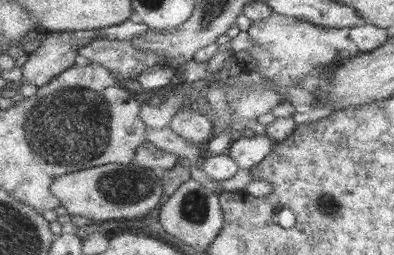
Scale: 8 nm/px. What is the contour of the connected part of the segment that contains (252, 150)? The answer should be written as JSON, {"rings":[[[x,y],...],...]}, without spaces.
{"rings":[[[267,134],[250,138],[236,136],[231,144],[229,155],[240,168],[252,170],[271,153],[273,142],[274,140]]]}

